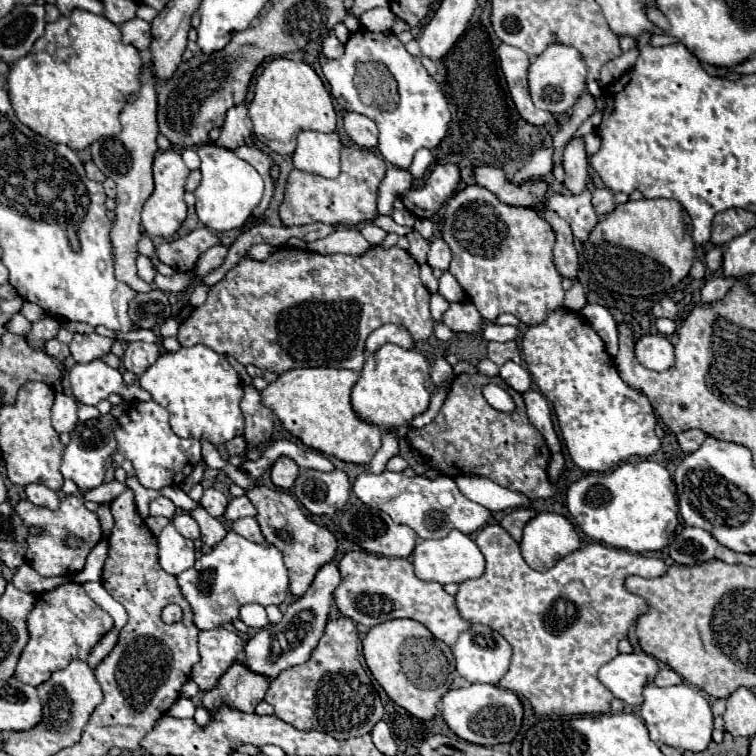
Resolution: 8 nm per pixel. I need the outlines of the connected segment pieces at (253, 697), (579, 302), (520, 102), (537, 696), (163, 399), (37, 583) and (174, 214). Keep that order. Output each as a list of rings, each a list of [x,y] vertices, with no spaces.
[[[233,664],[222,676],[219,686],[205,692],[203,706],[209,711],[215,711],[226,704],[230,708],[253,712],[255,706],[265,698],[269,684],[269,676],[251,672],[243,664]]]
[[[575,282],[573,288],[569,288],[569,290],[565,292],[565,308],[579,312],[585,304],[587,304],[585,292],[583,292],[583,288],[579,286],[579,282]]]
[[[501,44],[497,54],[499,54],[501,70],[505,74],[509,92],[513,96],[513,102],[515,102],[519,114],[531,124],[545,124],[551,118],[551,114],[535,108],[531,102],[531,96],[529,96],[529,86],[527,86],[529,56],[523,50],[509,46],[509,44]]]
[[[487,524],[477,534],[477,546],[487,560],[485,574],[475,580],[465,580],[459,584],[459,592],[455,594],[455,606],[459,616],[467,622],[487,624],[497,630],[511,646],[511,666],[507,674],[501,678],[501,686],[507,690],[525,696],[537,714],[605,714],[609,712],[609,704],[613,694],[601,684],[597,672],[603,664],[611,662],[619,652],[617,644],[627,636],[629,626],[643,612],[645,602],[639,596],[633,596],[623,588],[627,576],[641,578],[657,578],[665,574],[667,564],[659,558],[649,558],[643,554],[619,550],[605,546],[601,542],[589,542],[575,550],[573,554],[561,558],[551,570],[537,572],[533,570],[521,556],[519,542],[501,526]]]
[[[203,344],[161,354],[139,378],[139,384],[169,412],[171,428],[181,438],[203,436],[211,444],[225,444],[245,428],[245,420],[239,410],[243,384],[227,358]]]
[[[23,564],[17,568],[15,576],[13,576],[13,584],[23,590],[23,592],[37,592],[37,594],[43,594],[43,592],[49,592],[61,584],[67,584],[71,582],[69,576],[57,576],[57,578],[45,578],[41,574],[37,574],[29,564]]]
[[[165,150],[161,154],[155,156],[153,162],[153,176],[155,176],[155,190],[153,194],[147,198],[145,206],[143,206],[143,228],[149,236],[163,236],[163,238],[171,238],[177,228],[181,226],[181,222],[187,216],[187,204],[183,200],[185,194],[185,180],[189,176],[189,168],[185,166],[183,158],[179,152],[175,150]]]

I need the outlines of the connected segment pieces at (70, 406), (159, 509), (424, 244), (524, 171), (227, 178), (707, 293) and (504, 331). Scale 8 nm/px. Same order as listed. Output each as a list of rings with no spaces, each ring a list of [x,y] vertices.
[[[57,394],[53,410],[51,410],[51,420],[53,420],[55,432],[59,432],[59,434],[71,432],[77,426],[77,402],[75,402],[75,398],[71,398],[67,394]]]
[[[159,496],[159,498],[155,498],[155,500],[151,502],[149,514],[151,514],[151,516],[165,516],[165,518],[171,520],[171,518],[177,514],[177,508],[175,508],[175,504],[173,504],[169,498]]]
[[[417,230],[407,234],[407,240],[411,242],[411,254],[413,254],[413,258],[419,264],[425,264],[427,262],[427,252],[429,252],[429,242]]]
[[[553,146],[549,148],[541,148],[537,150],[529,162],[523,164],[523,168],[511,178],[515,184],[521,184],[525,180],[531,180],[531,178],[543,178],[547,174],[551,174],[553,170]]]
[[[213,144],[199,146],[197,152],[201,158],[201,174],[203,174],[201,184],[193,192],[197,198],[195,208],[199,220],[213,232],[241,228],[249,220],[253,208],[259,204],[263,196],[263,180],[259,172],[245,160],[237,158],[231,150],[217,148]]]
[[[713,278],[705,282],[701,290],[701,298],[704,303],[713,303],[721,300],[731,288],[733,288],[735,280],[733,278]]]
[[[485,324],[481,330],[483,338],[487,342],[495,340],[495,342],[509,342],[517,336],[517,328],[515,326],[499,326],[499,324]]]

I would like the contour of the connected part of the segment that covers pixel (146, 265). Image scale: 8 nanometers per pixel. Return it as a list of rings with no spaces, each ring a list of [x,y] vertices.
[[[139,256],[137,258],[137,270],[139,270],[139,276],[145,280],[145,282],[153,282],[155,274],[157,274],[157,268],[153,264],[153,260],[149,256]]]

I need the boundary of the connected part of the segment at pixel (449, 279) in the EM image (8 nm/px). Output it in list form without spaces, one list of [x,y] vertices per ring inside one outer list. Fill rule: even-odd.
[[[443,272],[443,276],[439,278],[439,294],[447,302],[465,302],[465,292],[449,272]]]

